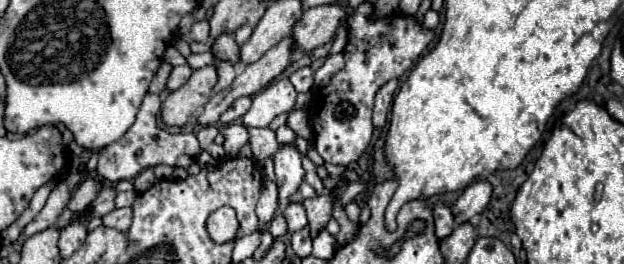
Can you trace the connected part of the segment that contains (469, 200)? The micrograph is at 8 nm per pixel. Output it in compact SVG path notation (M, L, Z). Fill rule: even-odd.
M475 181L471 183L461 197L455 201L455 205L451 207L453 215L455 215L455 223L467 223L473 215L481 213L487 203L491 199L491 185L487 181Z

